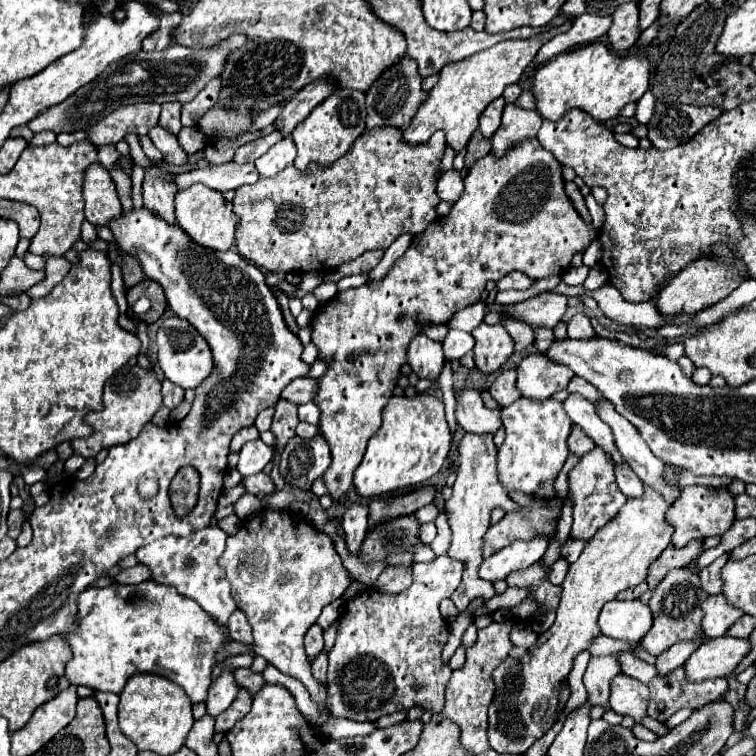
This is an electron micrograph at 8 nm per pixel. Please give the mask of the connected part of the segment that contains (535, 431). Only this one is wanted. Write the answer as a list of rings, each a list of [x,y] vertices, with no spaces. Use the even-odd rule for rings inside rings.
[[[521,398],[517,400],[517,404],[503,408],[503,412],[507,438],[497,454],[497,470],[501,484],[507,490],[523,490],[525,494],[545,492],[545,496],[555,496],[553,482],[569,456],[567,438],[573,428],[573,420],[565,414],[563,402],[557,402],[553,398]]]

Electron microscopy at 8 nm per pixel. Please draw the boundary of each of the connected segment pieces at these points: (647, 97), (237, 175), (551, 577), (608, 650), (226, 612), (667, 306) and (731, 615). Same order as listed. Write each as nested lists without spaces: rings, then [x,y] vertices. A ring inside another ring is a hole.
[[[645,92],[643,98],[637,102],[637,110],[635,110],[635,120],[639,124],[647,124],[649,118],[653,116],[653,104],[655,104],[655,98],[651,92]]]
[[[227,162],[221,166],[205,166],[205,168],[195,168],[191,172],[179,174],[173,178],[179,190],[185,190],[197,182],[209,186],[211,190],[217,192],[227,192],[227,190],[237,190],[243,184],[253,184],[257,182],[257,168],[253,164],[235,164]]]
[[[557,560],[553,566],[551,566],[551,570],[549,570],[549,574],[547,574],[547,580],[551,582],[551,584],[555,584],[555,586],[561,586],[561,582],[563,582],[563,578],[565,578],[565,574],[567,574],[567,564],[565,564],[565,560]]]
[[[599,636],[591,644],[591,654],[613,654],[613,652],[635,652],[637,644],[629,642],[619,642],[619,640],[609,640],[605,636]]]
[[[207,526],[193,530],[189,536],[165,536],[157,538],[145,548],[135,552],[137,562],[151,570],[151,580],[165,586],[175,586],[181,596],[195,600],[221,628],[227,628],[229,616],[237,610],[235,600],[231,598],[231,586],[225,578],[225,570],[219,568],[217,560],[225,550],[227,534],[219,526]]]
[[[699,260],[699,262],[693,262],[691,268],[681,270],[667,286],[659,290],[655,308],[661,316],[695,314],[717,304],[725,296],[729,296],[741,282],[745,282],[745,266],[741,262],[725,264],[725,262],[715,262],[715,260]]]
[[[709,596],[703,604],[705,618],[701,622],[701,628],[707,638],[721,638],[727,634],[727,630],[743,616],[743,612],[731,604],[723,596]]]

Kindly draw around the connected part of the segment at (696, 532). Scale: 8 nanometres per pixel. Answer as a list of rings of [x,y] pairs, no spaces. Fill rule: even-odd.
[[[687,486],[687,488],[683,488],[683,498],[667,510],[665,520],[669,526],[673,526],[671,546],[675,546],[675,548],[683,548],[691,540],[723,536],[735,520],[733,494],[727,488],[721,488],[721,492],[709,492],[707,486]]]

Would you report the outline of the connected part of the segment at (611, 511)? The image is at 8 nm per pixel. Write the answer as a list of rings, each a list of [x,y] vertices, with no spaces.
[[[595,448],[593,452],[581,456],[579,464],[569,472],[567,500],[573,502],[571,536],[575,540],[585,540],[585,542],[589,542],[599,528],[603,528],[611,518],[615,518],[619,508],[627,502],[627,498],[617,488],[613,464],[609,464],[609,458],[605,458],[605,452],[601,452],[601,448]]]

